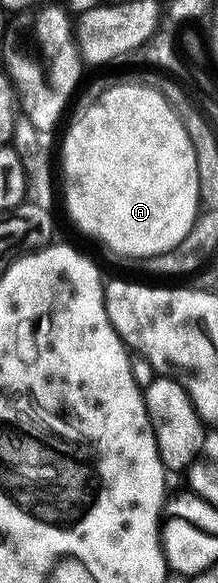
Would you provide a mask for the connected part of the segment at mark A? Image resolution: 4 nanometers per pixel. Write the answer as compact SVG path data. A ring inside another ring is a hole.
M137 82L115 83L88 104L62 140L66 208L75 226L122 256L145 258L172 250L200 215L196 150L182 119L155 88Z

